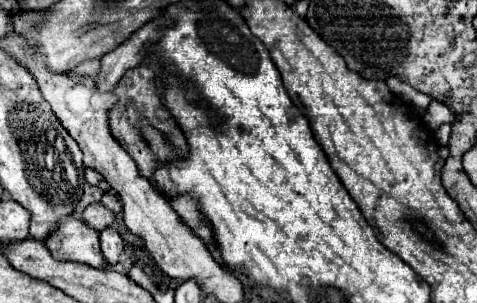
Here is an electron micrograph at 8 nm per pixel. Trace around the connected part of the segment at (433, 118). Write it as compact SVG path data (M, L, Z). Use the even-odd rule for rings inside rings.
M432 100L426 114L424 114L424 122L430 130L436 130L440 124L446 124L446 122L454 122L456 114L452 114L452 110L448 110L442 102L436 102Z

